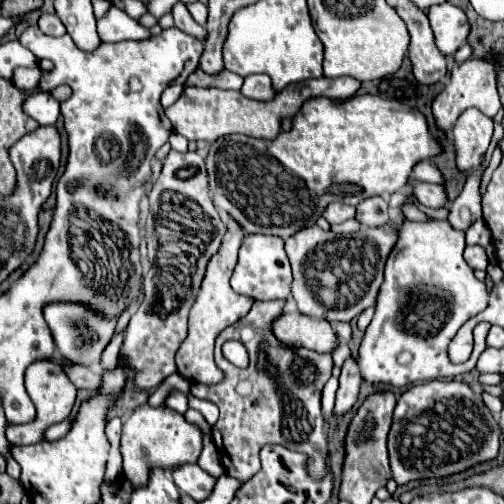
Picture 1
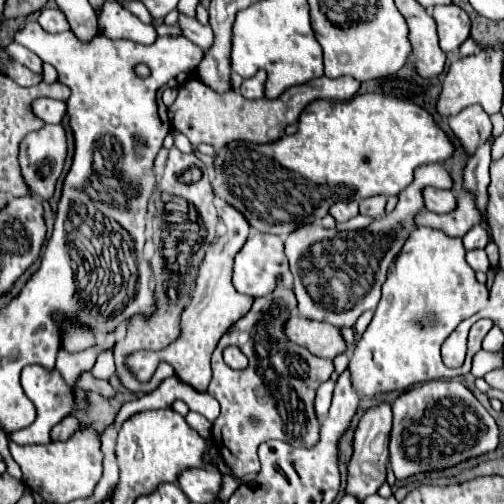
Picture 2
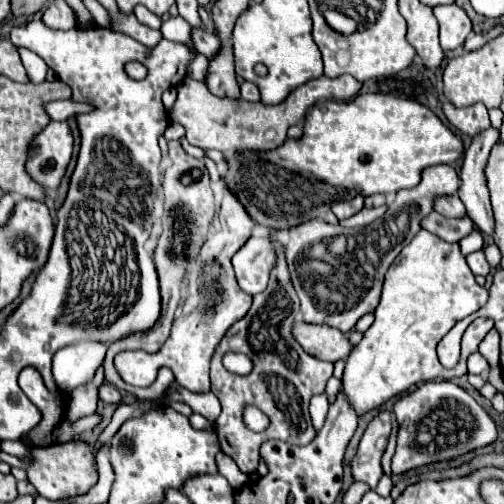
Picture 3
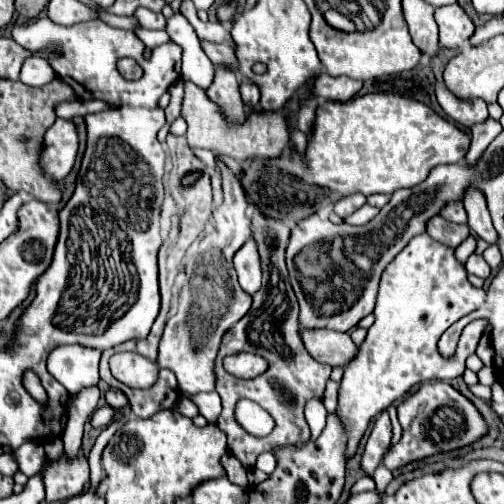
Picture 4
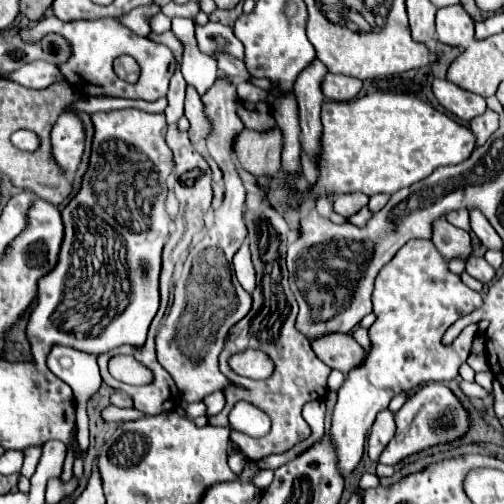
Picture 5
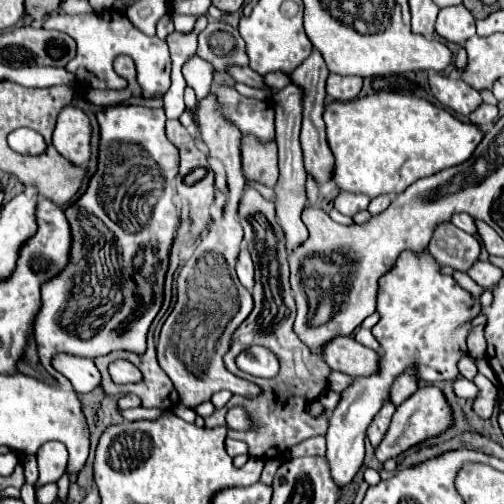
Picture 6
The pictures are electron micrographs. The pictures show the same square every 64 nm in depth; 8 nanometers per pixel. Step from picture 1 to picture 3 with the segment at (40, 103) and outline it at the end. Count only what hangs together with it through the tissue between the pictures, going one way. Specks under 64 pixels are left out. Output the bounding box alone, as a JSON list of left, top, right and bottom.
[44,100,92,122]

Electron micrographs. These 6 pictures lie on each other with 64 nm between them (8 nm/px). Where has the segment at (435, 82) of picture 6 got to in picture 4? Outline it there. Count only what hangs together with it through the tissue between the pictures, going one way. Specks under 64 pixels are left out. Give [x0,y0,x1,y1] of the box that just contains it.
[436,88,488,128]

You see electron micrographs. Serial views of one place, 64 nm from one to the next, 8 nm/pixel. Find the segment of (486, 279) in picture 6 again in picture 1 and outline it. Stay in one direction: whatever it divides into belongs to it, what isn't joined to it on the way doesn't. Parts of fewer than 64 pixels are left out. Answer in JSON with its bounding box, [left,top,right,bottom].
[464,246,488,270]

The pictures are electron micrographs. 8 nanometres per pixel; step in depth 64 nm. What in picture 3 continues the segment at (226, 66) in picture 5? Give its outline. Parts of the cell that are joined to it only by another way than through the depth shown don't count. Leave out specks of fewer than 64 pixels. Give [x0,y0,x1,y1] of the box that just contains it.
[190,28,220,56]

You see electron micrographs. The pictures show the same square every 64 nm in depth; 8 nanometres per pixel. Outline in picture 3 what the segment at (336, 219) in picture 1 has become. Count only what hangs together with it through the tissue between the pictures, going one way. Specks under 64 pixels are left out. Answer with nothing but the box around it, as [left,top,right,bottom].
[332,196,364,220]

